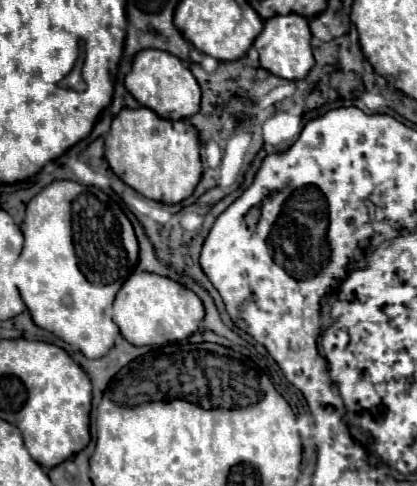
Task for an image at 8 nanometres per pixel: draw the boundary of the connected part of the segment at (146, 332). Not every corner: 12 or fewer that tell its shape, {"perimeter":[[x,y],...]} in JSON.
{"perimeter":[[136,270],[116,294],[114,322],[134,346],[194,334],[200,298]]}

